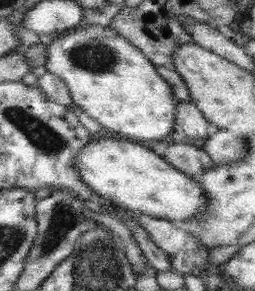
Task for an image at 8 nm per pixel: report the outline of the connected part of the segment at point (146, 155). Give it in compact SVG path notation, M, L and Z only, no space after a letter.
M105 134L92 137L75 155L79 178L101 198L123 209L167 221L192 221L207 209L201 184L175 169L163 156L136 141L115 139Z

